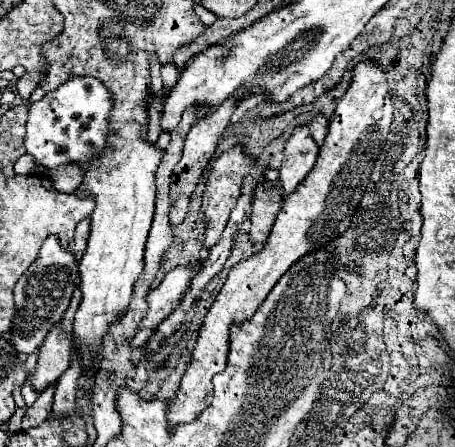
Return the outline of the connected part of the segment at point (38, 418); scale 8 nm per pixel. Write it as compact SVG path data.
M50 383L46 387L46 391L42 391L38 395L38 399L34 401L34 405L30 409L26 409L26 415L22 419L22 429L30 429L30 427L38 427L52 411L52 399L54 399L54 391L56 391L56 383Z

